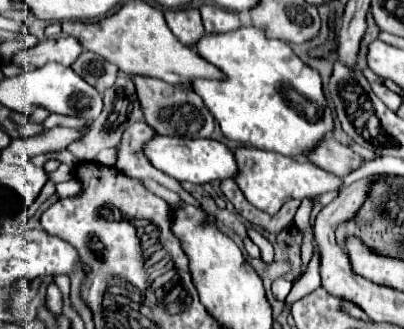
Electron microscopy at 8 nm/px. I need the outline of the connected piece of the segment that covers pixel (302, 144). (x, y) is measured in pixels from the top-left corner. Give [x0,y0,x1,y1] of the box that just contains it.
[190,25,334,157]

